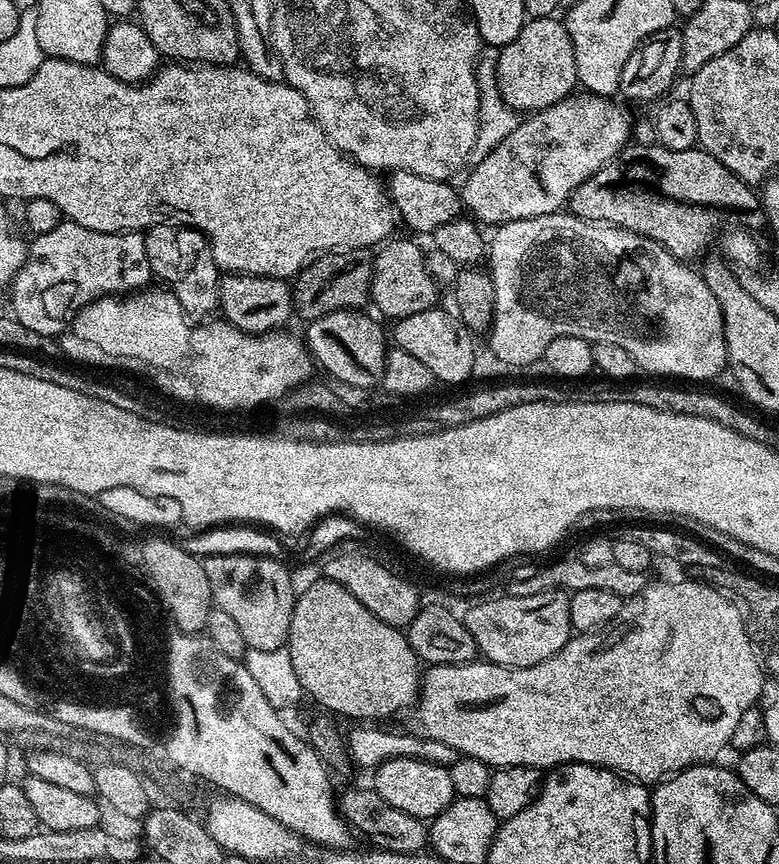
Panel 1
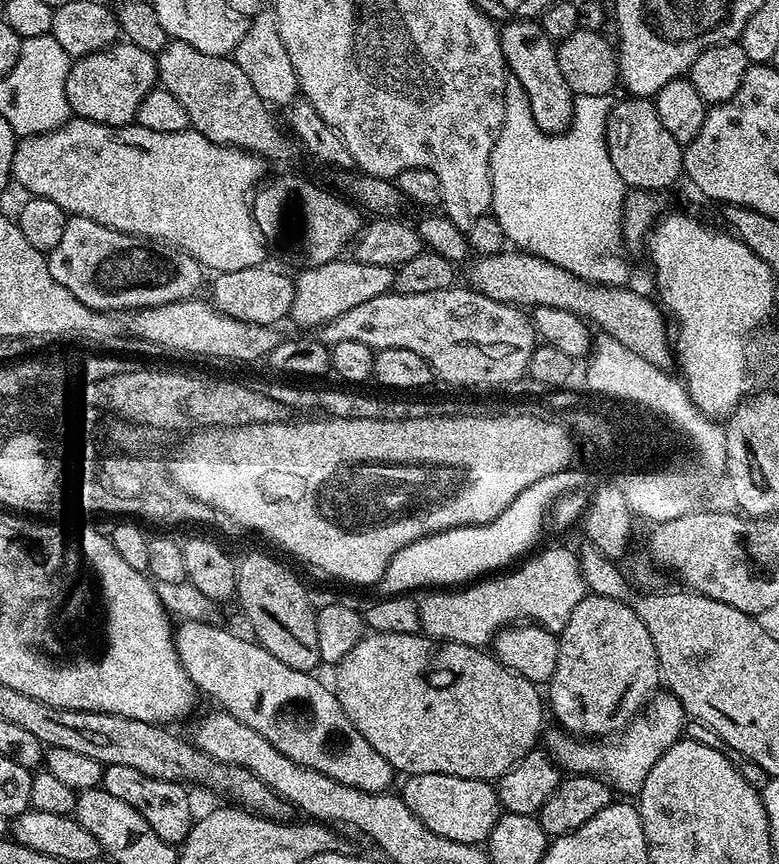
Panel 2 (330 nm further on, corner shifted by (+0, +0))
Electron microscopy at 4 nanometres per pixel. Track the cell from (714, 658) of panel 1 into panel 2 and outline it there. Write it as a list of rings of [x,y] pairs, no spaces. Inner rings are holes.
[[[657,694],[648,701],[643,712],[624,729],[612,738],[604,738],[599,742],[589,742],[577,738],[563,730],[549,731],[546,751],[561,769],[568,774],[603,777],[617,793],[625,792],[625,797],[635,797],[646,782],[646,774],[662,758],[662,754],[670,746],[674,746],[686,732],[686,713],[678,698],[671,694]]]

